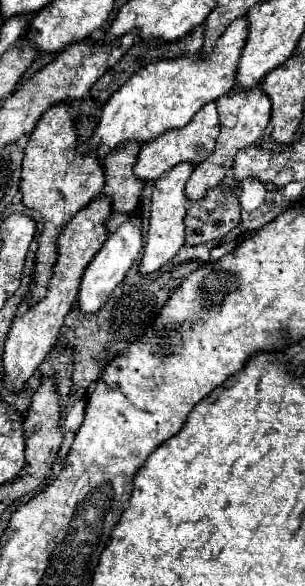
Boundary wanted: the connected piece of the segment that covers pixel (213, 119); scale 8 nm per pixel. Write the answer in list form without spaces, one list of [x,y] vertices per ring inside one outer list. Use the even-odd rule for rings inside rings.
[[[210,102],[184,128],[164,132],[160,138],[144,144],[144,148],[140,148],[140,154],[138,154],[138,160],[134,166],[134,174],[142,182],[154,182],[158,176],[162,176],[164,172],[168,172],[170,168],[174,168],[180,162],[200,164],[202,160],[208,158],[208,154],[212,154],[218,132],[220,132],[220,124],[218,124],[218,114],[216,114],[216,104]]]

